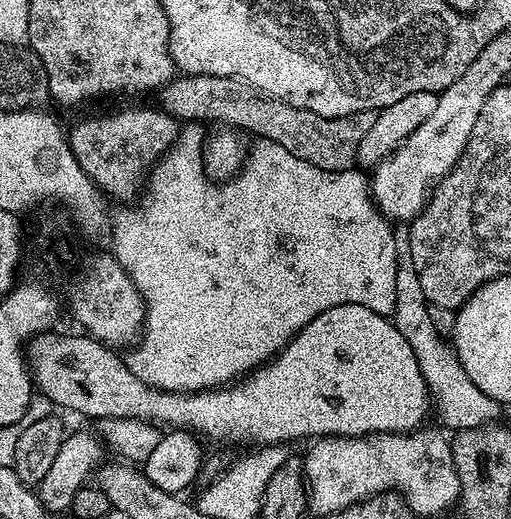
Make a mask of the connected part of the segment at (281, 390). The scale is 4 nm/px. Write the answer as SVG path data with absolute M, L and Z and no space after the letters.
M340 305L331 307L323 311L311 323L304 327L290 339L288 345L277 354L276 357L265 362L264 365L257 366L252 373L224 386L215 389L203 389L200 391L182 391L180 393L167 393L163 389L155 389L143 383L131 371L128 360L121 357L116 348L104 345L101 341L88 335L81 337L60 337L57 331L39 333L27 346L27 360L33 375L33 384L36 392L40 396L52 401L54 406L70 409L73 413L82 413L85 417L97 417L96 419L139 419L150 422L158 427L168 427L170 430L189 430L194 435L202 438L210 437L213 441L230 441L237 445L240 441L250 441L253 447L268 447L270 445L280 445L290 443L289 441L301 441L304 437L316 439L319 437L369 437L373 433L410 433L413 429L422 428L426 424L425 416L431 413L431 398L429 388L423 379L423 371L419 371L419 363L415 363L415 354L411 352L411 346L407 344L407 339L399 335L399 331L393 326L392 320L375 311L371 311L362 305Z

